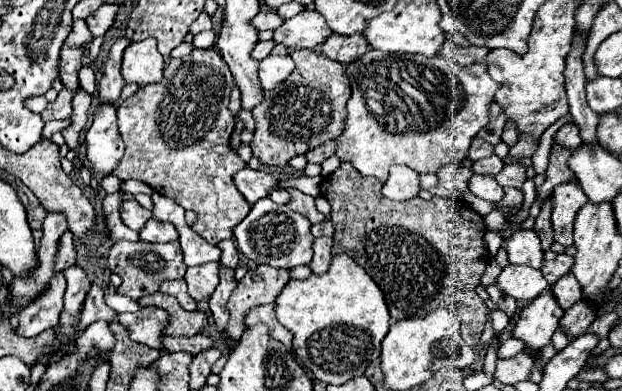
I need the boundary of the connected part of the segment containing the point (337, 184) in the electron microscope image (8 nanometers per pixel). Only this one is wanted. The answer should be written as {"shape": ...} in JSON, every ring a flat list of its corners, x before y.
{"shape":[[341,163,335,173,321,181,321,195,331,203,333,209,331,221,335,227,335,239,331,253,347,253,371,275,371,279,385,295,391,321,421,317,437,307,445,307,461,315,463,339,471,347,479,345,479,337,489,313,485,301,475,293,479,279,487,267,485,261,489,261,489,253,483,243,483,235,487,231,483,215,471,209,465,201,449,197,433,197,431,201,425,201,421,197,413,197,409,201,387,199,385,195,381,195,381,181,373,177,363,177,351,163]]}

